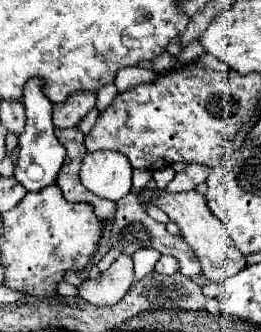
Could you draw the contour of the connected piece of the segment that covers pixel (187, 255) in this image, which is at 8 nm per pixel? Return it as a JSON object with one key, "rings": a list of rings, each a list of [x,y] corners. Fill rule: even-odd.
{"rings":[[[131,192],[129,196],[125,196],[125,198],[121,198],[121,200],[117,202],[117,212],[115,212],[115,222],[113,222],[113,228],[111,228],[109,244],[111,244],[111,248],[119,248],[119,250],[121,250],[123,254],[127,254],[127,256],[133,256],[139,248],[155,248],[155,250],[159,250],[161,254],[171,254],[171,256],[175,256],[175,258],[179,260],[179,272],[181,272],[183,276],[193,278],[193,276],[201,274],[199,260],[197,260],[197,256],[193,254],[191,246],[189,246],[183,238],[173,238],[173,236],[165,230],[165,224],[159,224],[159,222],[155,222],[153,218],[149,218],[135,192]]]}

